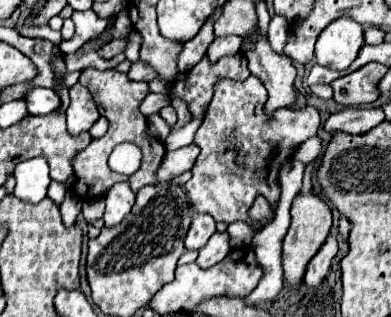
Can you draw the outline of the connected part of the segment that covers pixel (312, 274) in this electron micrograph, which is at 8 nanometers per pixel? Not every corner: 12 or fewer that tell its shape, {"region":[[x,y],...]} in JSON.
{"region":[[336,237],[326,243],[310,261],[304,283],[310,289],[322,285],[338,251]]}

